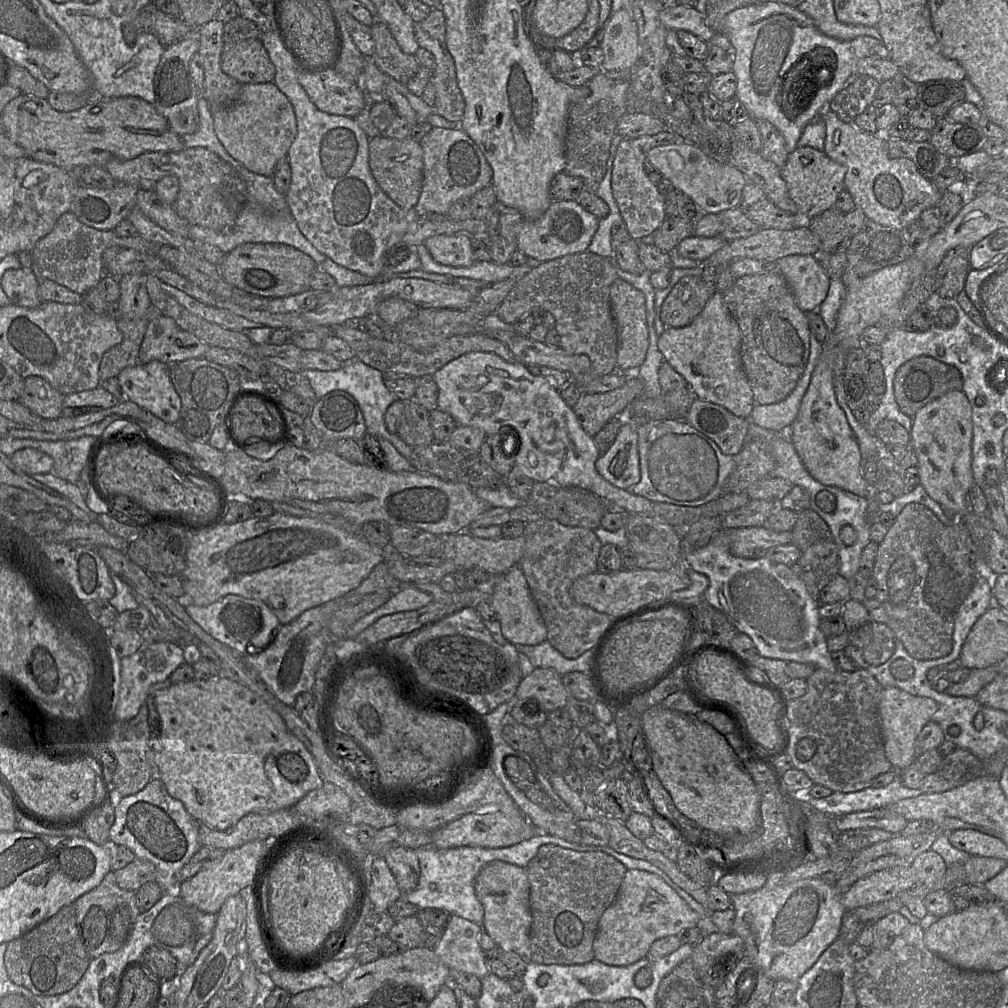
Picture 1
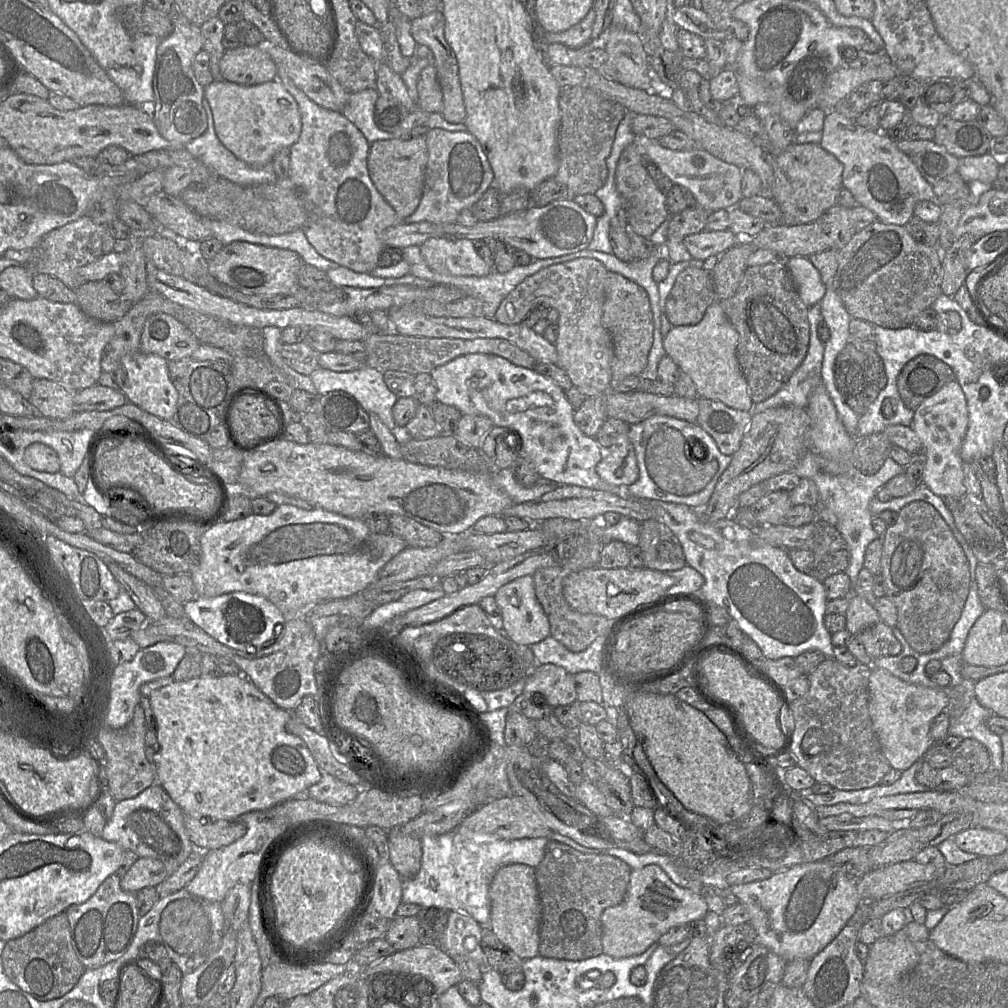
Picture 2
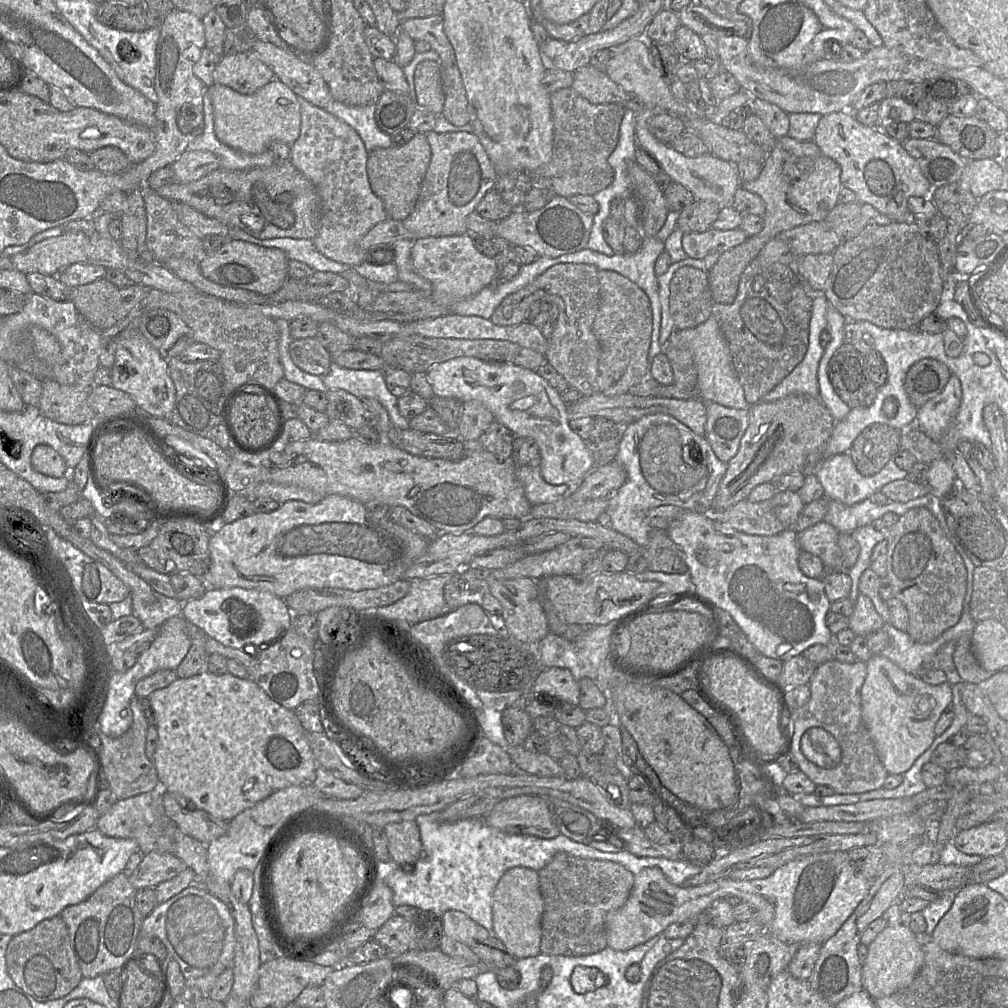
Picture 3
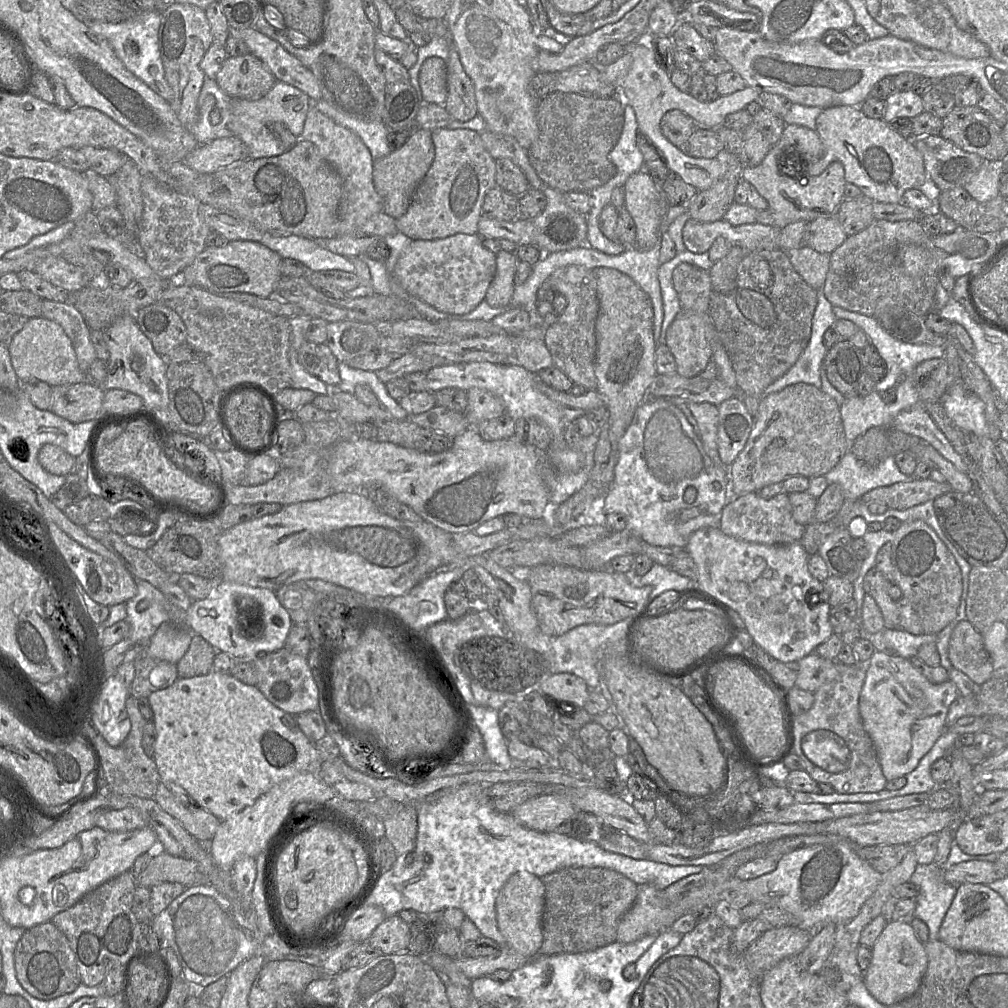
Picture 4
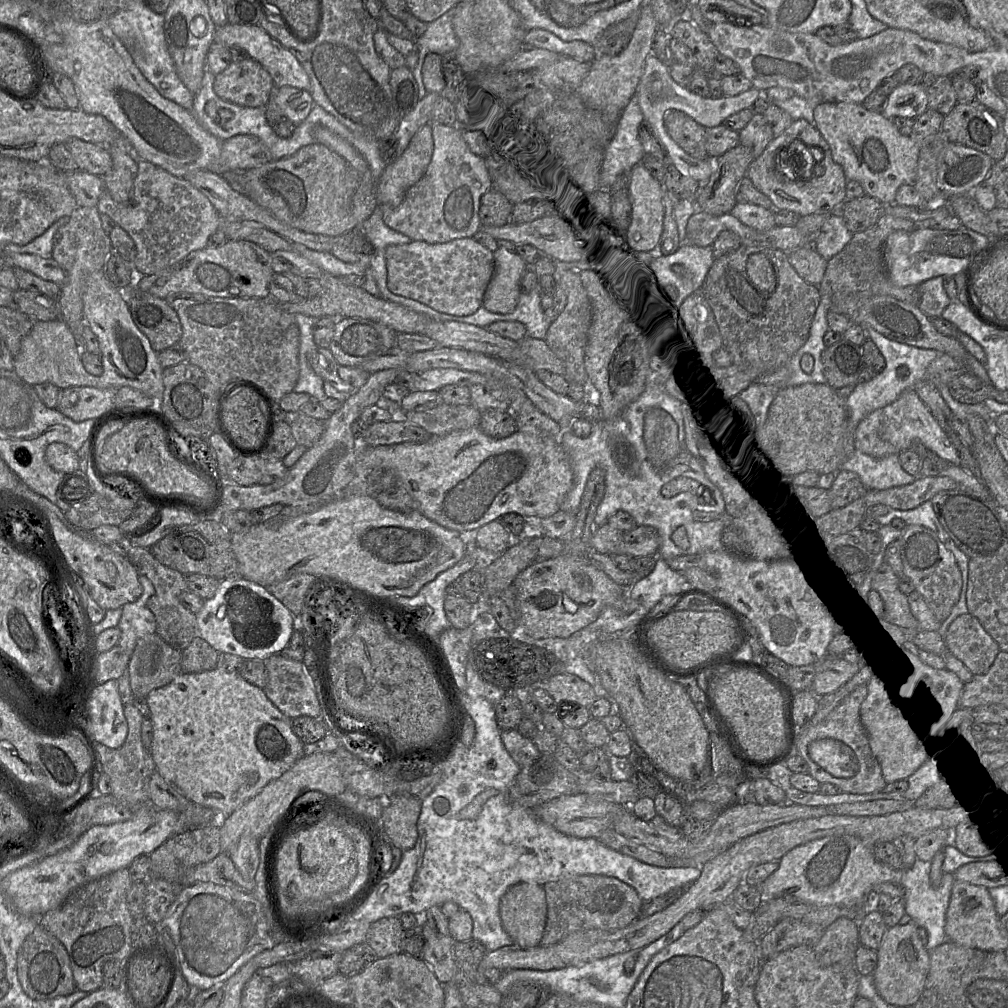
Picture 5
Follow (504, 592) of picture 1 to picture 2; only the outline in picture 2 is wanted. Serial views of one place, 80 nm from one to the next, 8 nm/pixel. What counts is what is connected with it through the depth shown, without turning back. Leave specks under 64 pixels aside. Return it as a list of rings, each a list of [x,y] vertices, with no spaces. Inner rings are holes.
[[[532,576],[503,585],[493,597],[501,610],[503,626],[514,642],[530,646],[550,636],[550,623],[536,598]]]

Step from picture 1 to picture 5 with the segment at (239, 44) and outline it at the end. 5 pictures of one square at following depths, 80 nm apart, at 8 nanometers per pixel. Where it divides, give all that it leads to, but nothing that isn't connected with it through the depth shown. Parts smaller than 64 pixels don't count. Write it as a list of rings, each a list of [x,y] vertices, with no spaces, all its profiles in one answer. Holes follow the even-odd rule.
[[[248,57],[217,74],[214,92],[223,100],[244,107],[265,107],[275,88],[269,72],[257,61]]]

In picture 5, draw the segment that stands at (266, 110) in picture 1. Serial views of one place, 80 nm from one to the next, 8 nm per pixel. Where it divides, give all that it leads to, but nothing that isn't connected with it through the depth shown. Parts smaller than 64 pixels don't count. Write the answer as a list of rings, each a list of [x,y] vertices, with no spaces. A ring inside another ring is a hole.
[[[275,87],[273,94],[275,103],[295,126],[306,119],[314,105],[309,91],[295,87]]]

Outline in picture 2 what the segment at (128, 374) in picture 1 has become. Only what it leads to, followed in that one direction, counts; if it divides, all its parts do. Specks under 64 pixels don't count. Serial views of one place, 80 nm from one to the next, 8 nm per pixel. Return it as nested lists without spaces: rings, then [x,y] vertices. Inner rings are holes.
[[[139,346],[139,352],[121,359],[114,376],[119,390],[128,402],[163,420],[169,421],[172,418],[178,393],[170,380],[167,360],[155,354],[142,353]]]

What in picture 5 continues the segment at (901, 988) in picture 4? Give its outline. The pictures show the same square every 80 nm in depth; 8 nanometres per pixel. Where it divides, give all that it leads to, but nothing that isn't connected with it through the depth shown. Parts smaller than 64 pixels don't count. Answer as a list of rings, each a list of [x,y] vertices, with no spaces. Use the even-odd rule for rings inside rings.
[[[914,920],[908,924],[888,927],[876,950],[877,966],[872,976],[874,986],[883,1000],[891,1005],[910,1007],[921,996],[930,969],[930,955],[917,932]]]

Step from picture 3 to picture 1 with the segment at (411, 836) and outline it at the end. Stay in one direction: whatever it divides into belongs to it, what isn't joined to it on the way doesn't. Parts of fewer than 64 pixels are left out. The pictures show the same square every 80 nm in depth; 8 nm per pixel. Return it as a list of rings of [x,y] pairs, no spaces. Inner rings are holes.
[[[391,848],[383,857],[402,891],[402,896],[417,887],[420,877],[420,863],[414,849]]]

